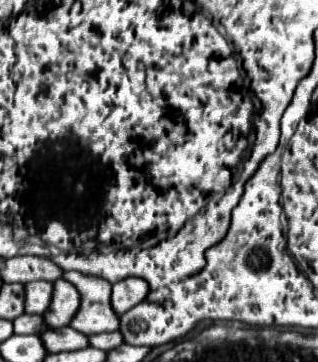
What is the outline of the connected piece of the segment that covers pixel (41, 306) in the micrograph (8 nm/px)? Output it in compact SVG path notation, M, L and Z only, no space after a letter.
M32 281L24 285L24 313L42 315L52 299L50 281Z

